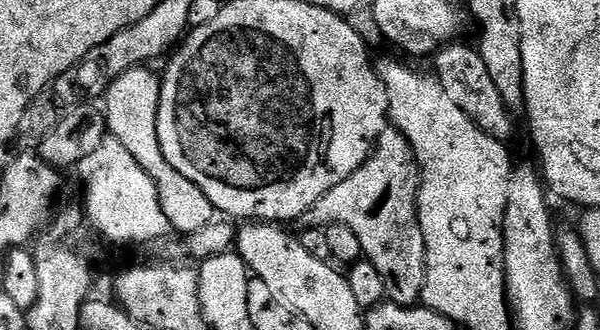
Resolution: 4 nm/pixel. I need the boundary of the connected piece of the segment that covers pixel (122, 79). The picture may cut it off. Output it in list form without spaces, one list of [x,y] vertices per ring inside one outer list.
[[[142,65],[121,73],[112,82],[103,97],[106,128],[112,138],[117,139],[125,149],[143,166],[145,172],[159,189],[160,208],[166,214],[172,230],[190,235],[214,222],[217,210],[210,199],[193,181],[181,173],[163,155],[158,135],[159,101],[162,99],[160,74]]]

